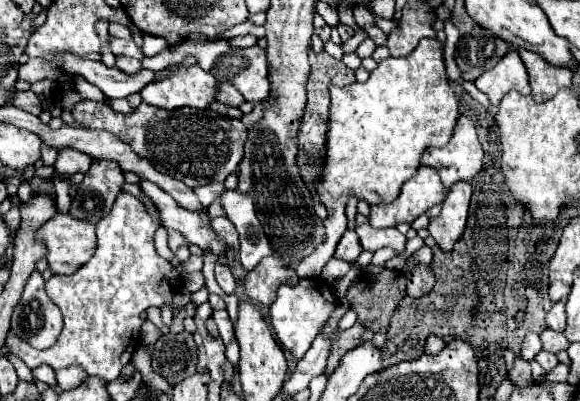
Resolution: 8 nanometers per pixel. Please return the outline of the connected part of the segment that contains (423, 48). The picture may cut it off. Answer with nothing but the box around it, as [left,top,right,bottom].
[295,39,459,277]

